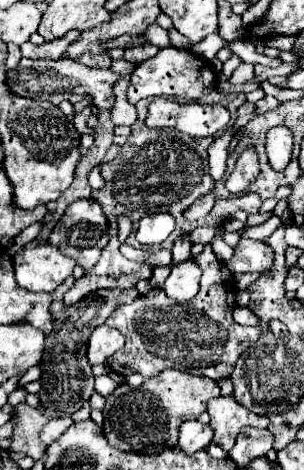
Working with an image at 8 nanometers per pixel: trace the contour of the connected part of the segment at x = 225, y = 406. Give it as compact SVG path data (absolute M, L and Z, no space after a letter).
M217 396L209 400L207 412L211 416L211 426L215 430L213 444L221 446L225 452L229 452L235 446L235 440L243 428L269 426L269 418L245 410L241 404L237 404L237 400L233 400L233 396Z

